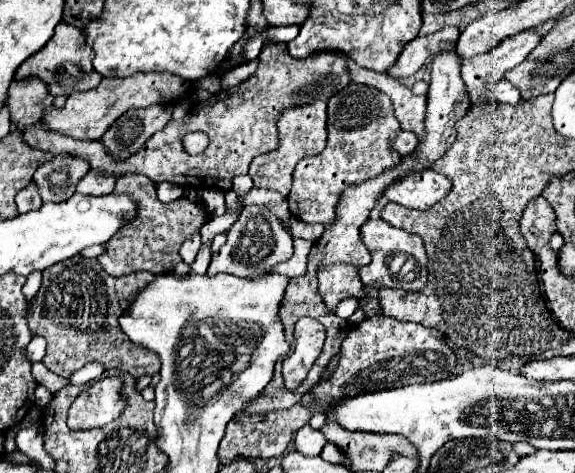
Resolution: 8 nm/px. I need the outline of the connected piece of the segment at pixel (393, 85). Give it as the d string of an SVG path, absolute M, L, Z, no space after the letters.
M350 62L348 68L350 68L350 76L356 84L372 86L372 88L378 88L378 90L386 92L392 100L394 114L396 114L398 122L402 124L402 128L416 132L420 140L424 138L426 94L416 96L416 94L412 94L410 88L406 88L398 80L386 76L384 72L374 72L374 70L368 70L368 68L360 68L356 62Z

